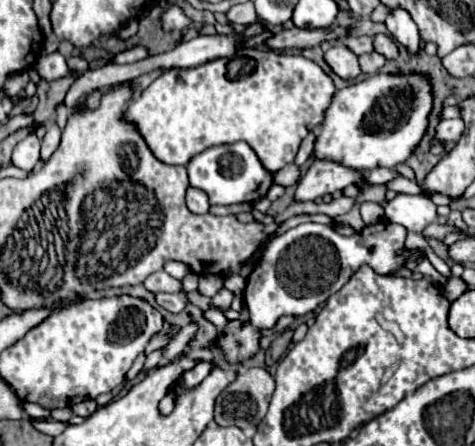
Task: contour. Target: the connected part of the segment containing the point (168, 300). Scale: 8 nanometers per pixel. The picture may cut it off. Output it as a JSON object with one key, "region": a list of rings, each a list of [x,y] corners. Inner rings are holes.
{"region":[[[183,292],[177,294],[155,294],[155,300],[159,306],[163,306],[169,312],[181,312],[187,306],[187,298]]]}

